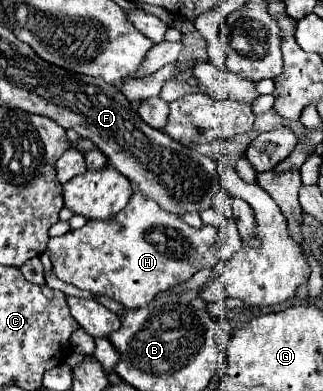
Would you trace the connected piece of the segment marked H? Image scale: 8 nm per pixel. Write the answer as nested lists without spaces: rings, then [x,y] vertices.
[[[134,193],[128,205],[122,209],[122,213],[118,213],[114,219],[118,225],[106,225],[106,221],[88,221],[82,229],[68,231],[62,237],[52,237],[48,241],[48,251],[58,279],[76,285],[78,289],[86,289],[96,295],[110,297],[128,309],[146,307],[160,291],[178,285],[190,279],[196,271],[204,269],[206,255],[212,253],[216,243],[214,227],[204,225],[202,229],[194,229],[174,213],[160,209],[158,203],[146,199],[142,193]]]

